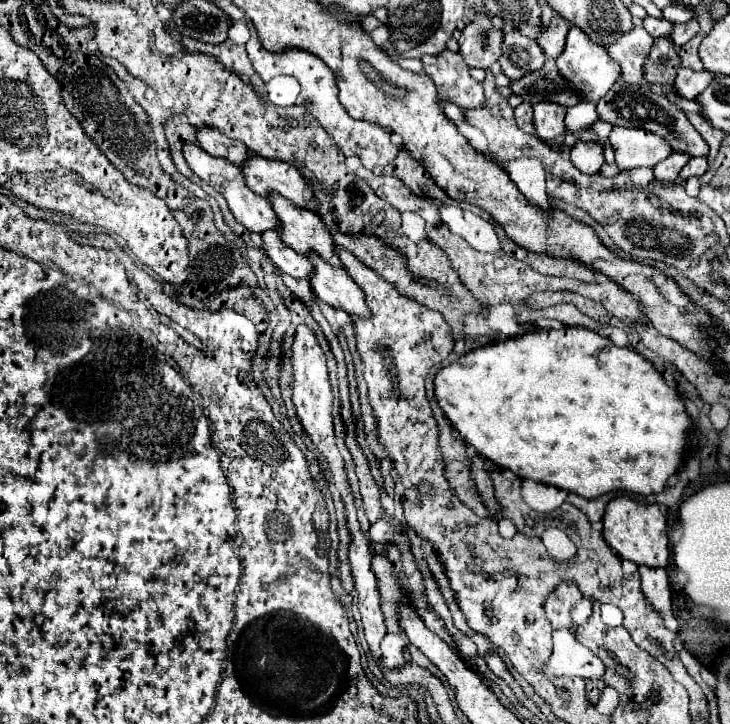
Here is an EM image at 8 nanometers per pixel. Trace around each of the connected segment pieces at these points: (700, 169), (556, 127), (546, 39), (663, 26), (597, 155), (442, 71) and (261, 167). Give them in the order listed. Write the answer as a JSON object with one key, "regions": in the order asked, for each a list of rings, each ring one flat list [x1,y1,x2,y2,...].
{"regions":[[[691,158,689,164,681,170,679,180,687,180,691,176,703,176,703,172,707,172,707,158]],[[539,102,533,106,533,126,543,142,553,142,565,132,565,108,555,102]],[[553,18,551,26,539,34,537,42,539,42,539,46,547,58,557,58,563,52,567,32,569,32,567,20,565,18]],[[647,16,647,18,643,20,643,28,645,28,653,38,659,38,659,36,669,36,671,30,673,30,673,24,667,22,665,18,657,20,657,18]],[[577,140,571,146,571,162,585,174,597,174,605,162,603,146,599,142,583,142]],[[443,50,439,56,423,56,423,72,435,82,439,100,453,102,459,108,483,108,485,92,483,84,473,80,469,66,459,52]],[[249,156,249,160,241,166,247,186,259,196,279,194,299,208,309,208,307,202,315,200,315,192,311,184,303,178,303,174,285,162,267,160,259,156]]]}

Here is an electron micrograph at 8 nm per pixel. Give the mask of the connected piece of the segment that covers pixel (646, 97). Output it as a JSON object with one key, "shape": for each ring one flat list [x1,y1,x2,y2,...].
{"shape":[[623,80,615,82,613,88,599,100,597,112,601,120,611,122,613,126,627,126,627,128,643,128,647,132,653,132,657,136,663,136,675,152,683,152,689,156,707,156,709,146,701,138,701,134,691,126,687,116,673,104,669,102,663,94,655,94,645,86,635,86,627,84]]}

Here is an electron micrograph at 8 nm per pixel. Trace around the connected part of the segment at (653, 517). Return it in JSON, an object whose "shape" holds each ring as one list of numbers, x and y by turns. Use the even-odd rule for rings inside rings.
{"shape":[[617,496,607,504,603,516,603,536,607,544,625,560,633,560,637,566,647,568,667,568,669,564,669,538,667,538,667,518,657,504,635,502,627,496]]}

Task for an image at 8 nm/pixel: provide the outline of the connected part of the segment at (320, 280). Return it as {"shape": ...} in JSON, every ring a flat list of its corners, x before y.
{"shape":[[315,252,309,254,309,260,315,266,315,274,311,276,311,288,321,302,345,310,351,316,371,316,363,290,355,284,355,280,351,280,345,270,331,266,325,260,319,260]]}

